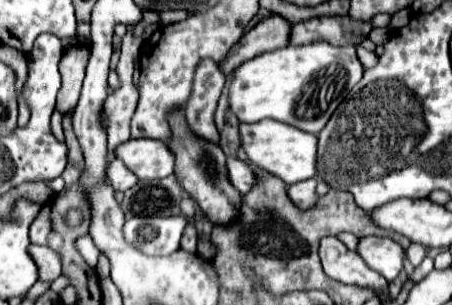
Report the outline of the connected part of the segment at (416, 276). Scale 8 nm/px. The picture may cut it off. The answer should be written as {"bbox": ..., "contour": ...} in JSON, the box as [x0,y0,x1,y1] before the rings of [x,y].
{"bbox":[408,258,434,282],"contour":[[[424,258],[422,264],[408,276],[408,280],[412,280],[412,282],[420,282],[432,268],[434,268],[434,260],[432,260],[432,258]]]}

